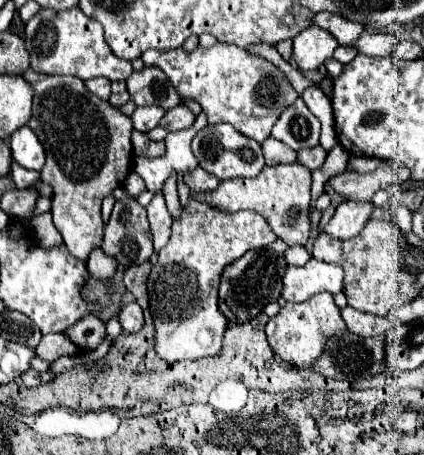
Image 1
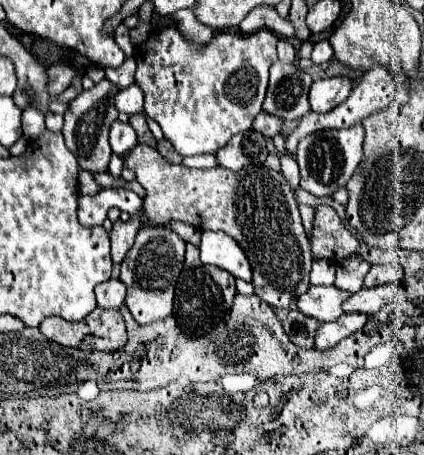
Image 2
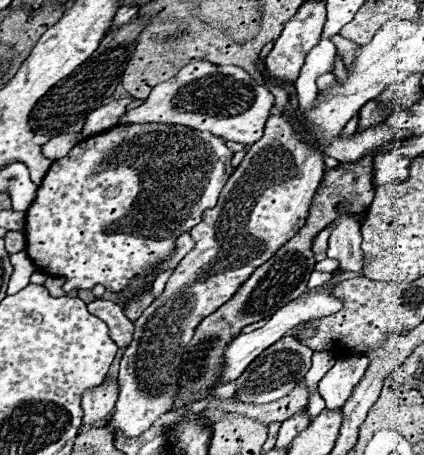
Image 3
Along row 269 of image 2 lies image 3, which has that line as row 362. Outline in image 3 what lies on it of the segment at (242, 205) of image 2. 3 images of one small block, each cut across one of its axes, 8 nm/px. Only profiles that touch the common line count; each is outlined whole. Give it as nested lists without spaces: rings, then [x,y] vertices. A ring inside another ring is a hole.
[[[280,338],[280,342],[272,344],[264,354],[260,354],[248,370],[236,380],[236,400],[248,402],[248,404],[264,404],[264,402],[274,402],[276,398],[284,398],[284,394],[290,394],[292,388],[296,388],[298,382],[304,380],[308,368],[310,368],[310,358],[313,351],[304,348],[302,344],[294,342],[294,338]]]

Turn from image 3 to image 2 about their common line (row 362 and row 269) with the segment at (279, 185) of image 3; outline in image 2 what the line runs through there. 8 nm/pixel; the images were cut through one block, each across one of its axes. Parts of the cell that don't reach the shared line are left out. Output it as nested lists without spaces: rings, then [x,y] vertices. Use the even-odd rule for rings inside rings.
[[[168,226],[142,228],[136,236],[134,246],[122,260],[120,280],[126,284],[126,306],[138,324],[148,324],[152,320],[164,320],[172,316],[174,286],[184,264],[186,242]]]

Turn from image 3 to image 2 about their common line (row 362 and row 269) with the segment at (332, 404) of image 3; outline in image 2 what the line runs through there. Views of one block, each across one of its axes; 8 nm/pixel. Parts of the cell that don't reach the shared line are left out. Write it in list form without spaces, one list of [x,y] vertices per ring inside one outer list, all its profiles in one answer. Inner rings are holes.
[[[348,256],[348,260],[342,260],[336,264],[336,278],[334,284],[348,292],[358,292],[362,288],[362,280],[368,272],[370,264],[362,256]]]

